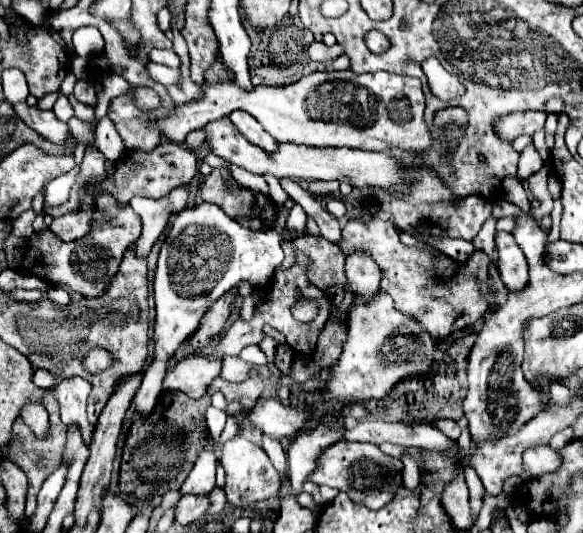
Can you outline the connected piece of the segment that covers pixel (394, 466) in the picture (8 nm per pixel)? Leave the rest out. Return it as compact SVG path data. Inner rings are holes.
M337 440L327 450L321 452L317 458L317 466L311 472L307 480L323 486L333 486L337 490L347 490L347 494L357 500L359 504L365 504L371 510L379 510L385 504L389 504L401 484L401 470L403 464L397 458L391 458L379 450L375 444L361 444L361 442L347 442ZM353 486L353 488L351 488Z

